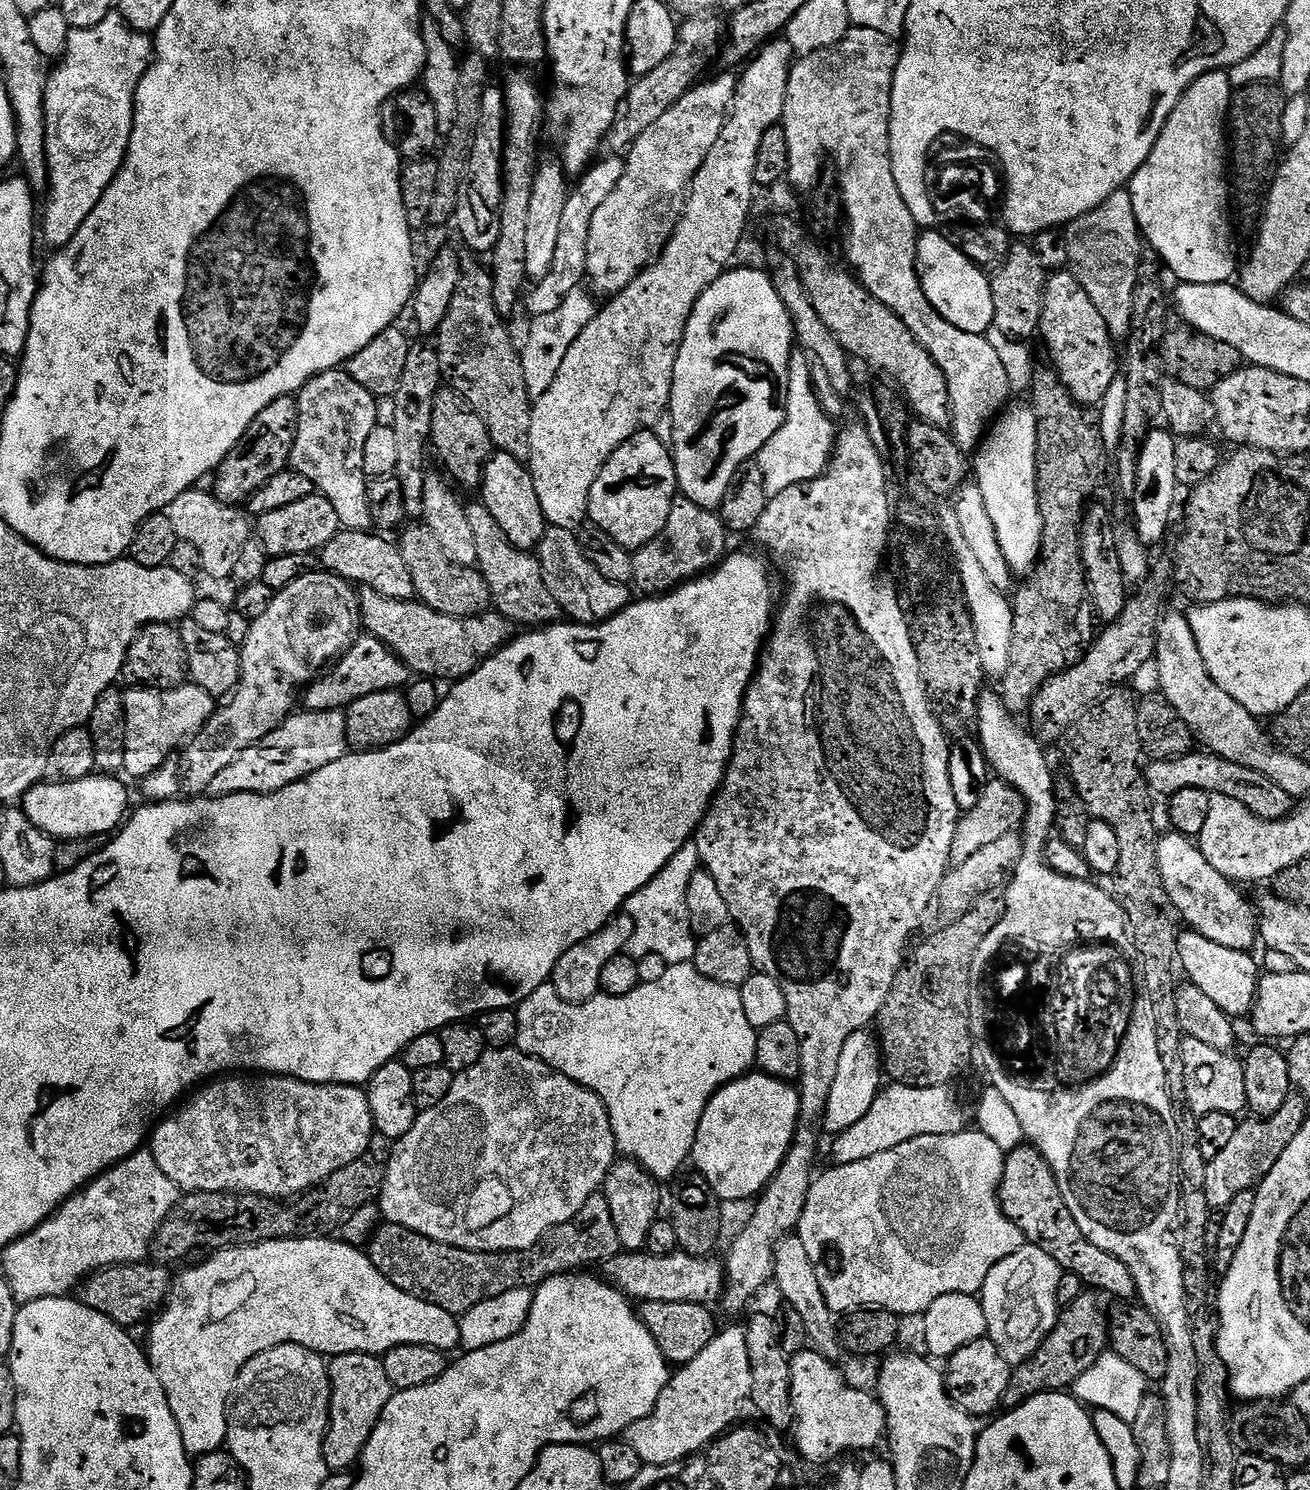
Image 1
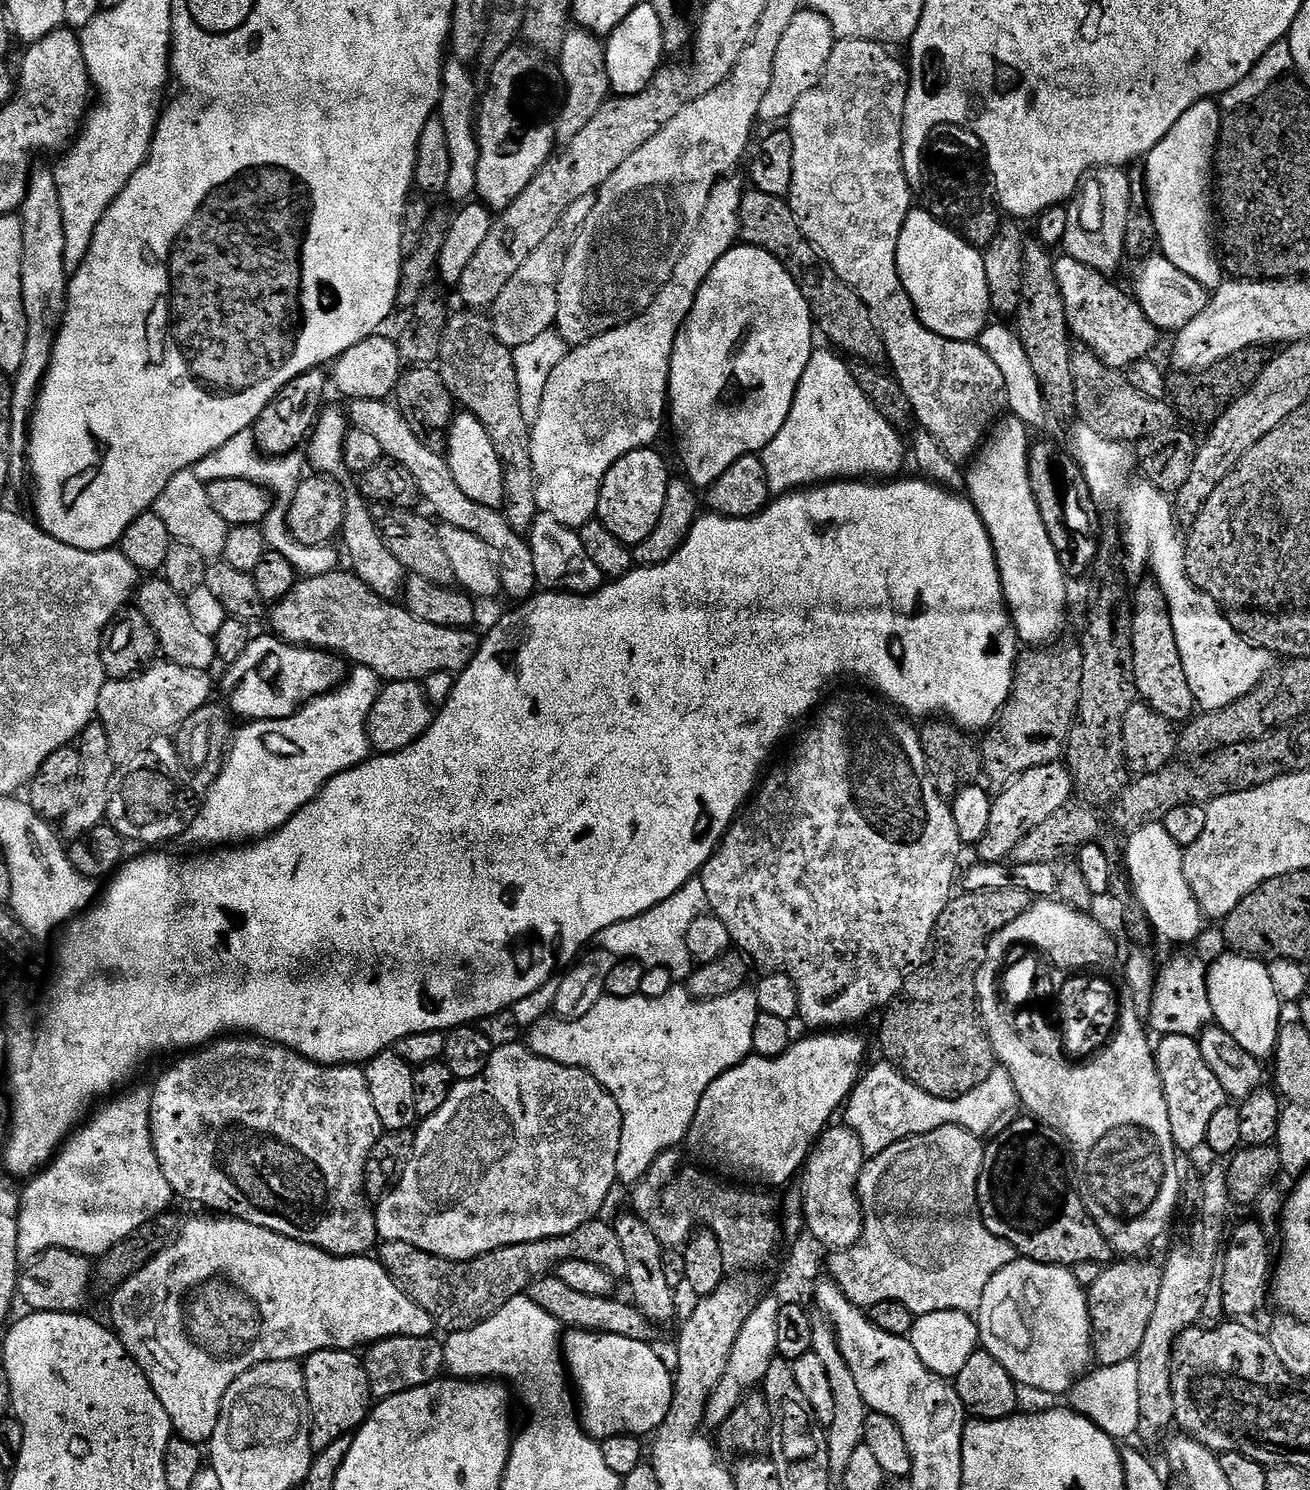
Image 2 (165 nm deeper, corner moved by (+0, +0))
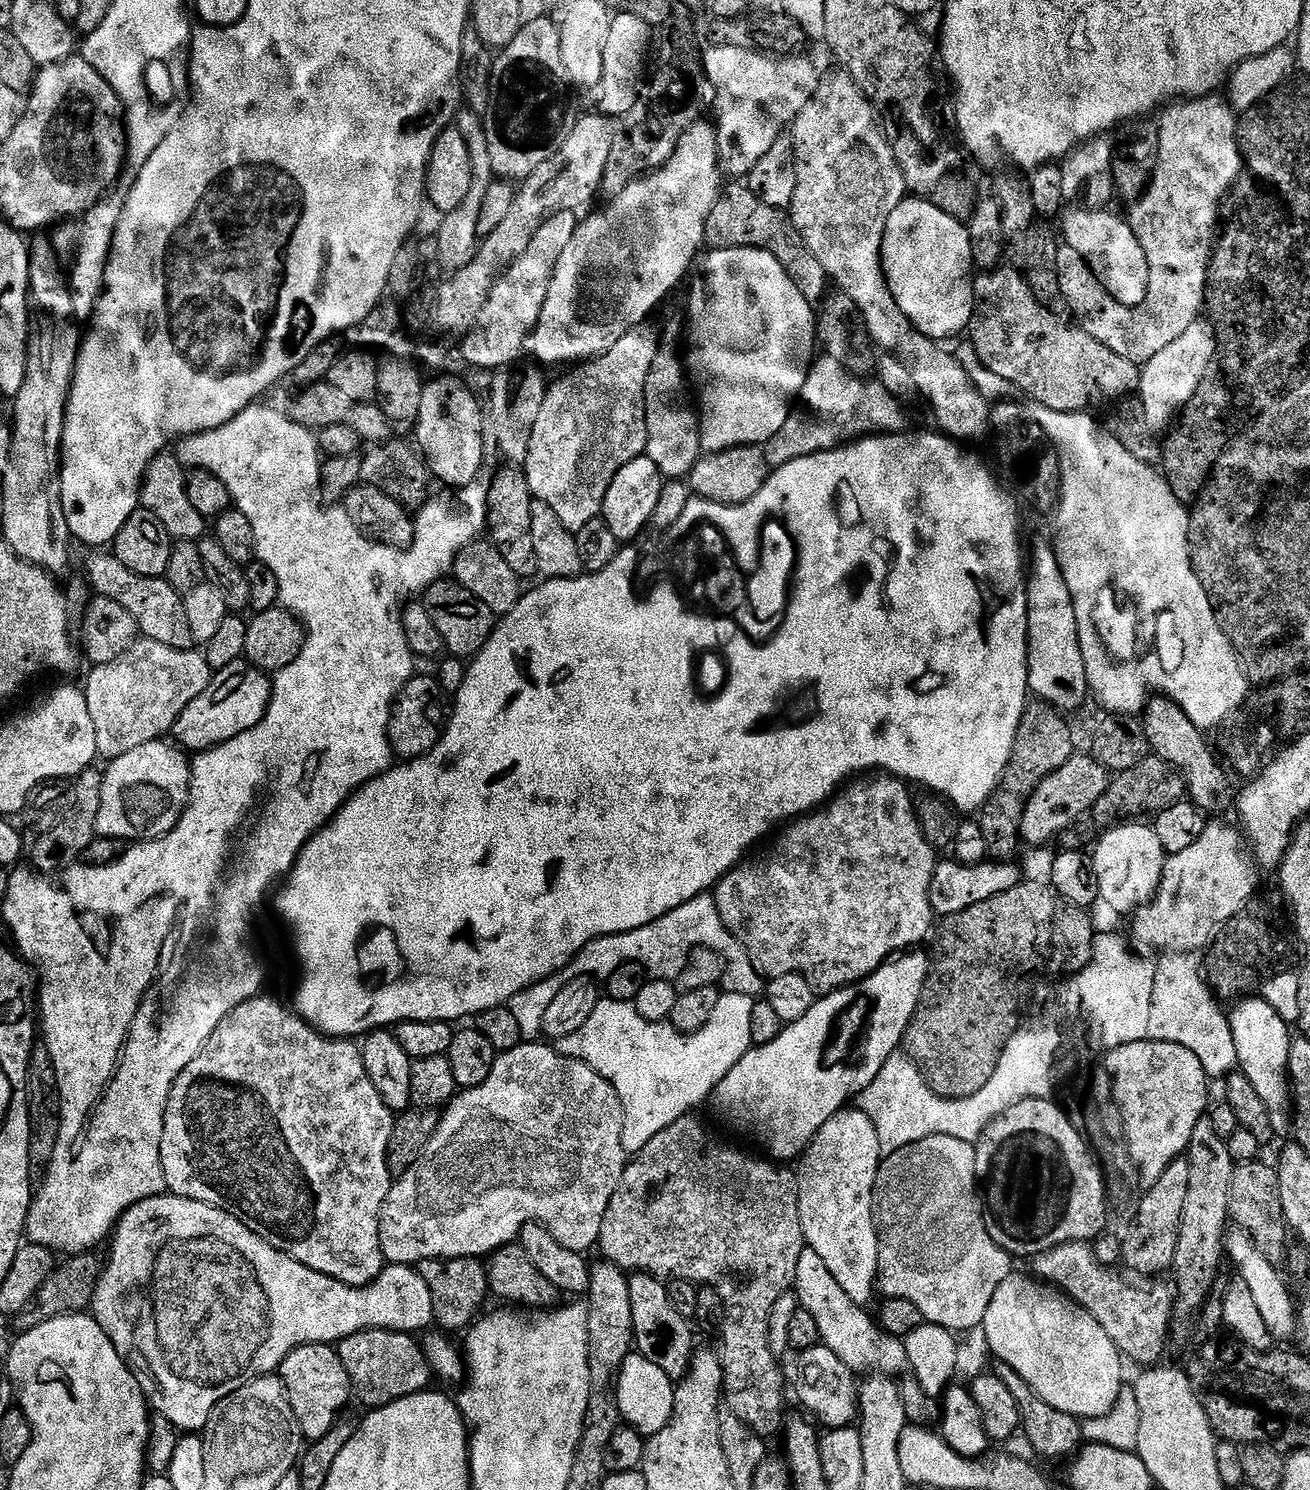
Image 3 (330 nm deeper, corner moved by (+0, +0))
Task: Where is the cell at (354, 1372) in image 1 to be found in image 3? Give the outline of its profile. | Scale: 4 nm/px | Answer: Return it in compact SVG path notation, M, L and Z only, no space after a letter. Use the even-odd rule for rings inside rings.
M304 1344L294 1349L278 1369L278 1375L296 1415L297 1429L305 1441L322 1438L353 1399L352 1383L342 1366L339 1351L330 1344Z

